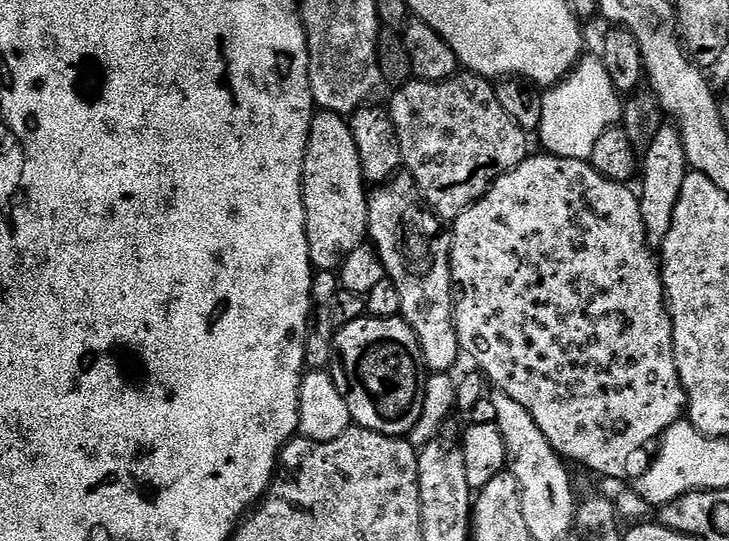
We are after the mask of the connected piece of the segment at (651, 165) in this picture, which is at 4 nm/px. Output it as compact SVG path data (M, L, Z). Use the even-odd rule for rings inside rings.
M666 124L660 128L658 134L654 136L654 141L644 150L640 160L640 179L642 182L638 187L639 209L642 215L643 226L646 228L646 238L648 247L653 250L658 250L665 242L665 237L670 232L670 224L673 221L674 207L677 206L678 196L682 190L682 182L689 172L687 160L685 158L685 150L680 143L679 131Z

